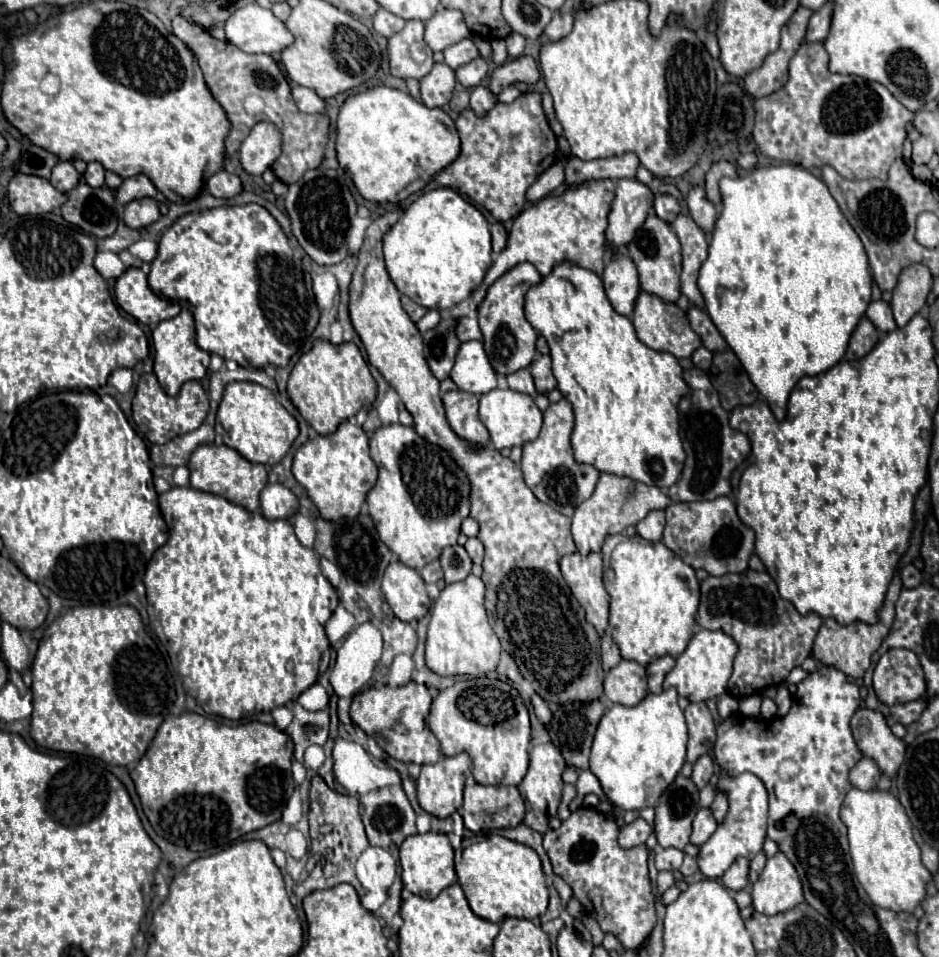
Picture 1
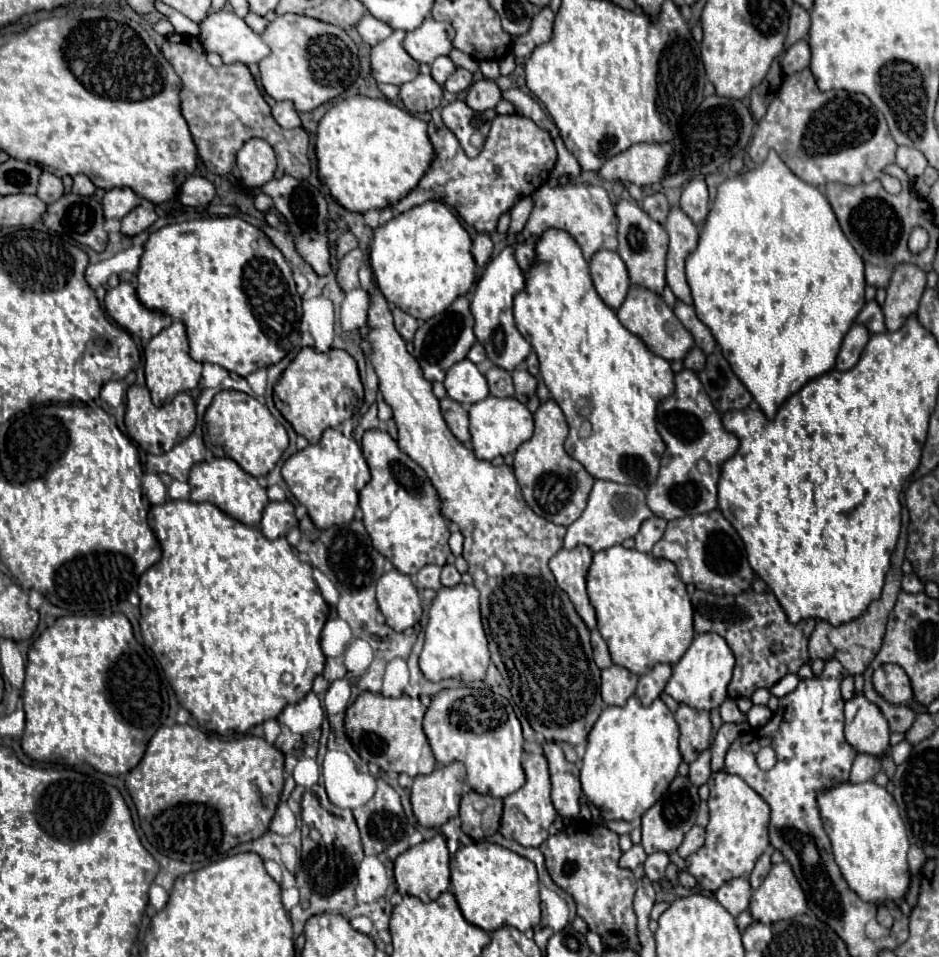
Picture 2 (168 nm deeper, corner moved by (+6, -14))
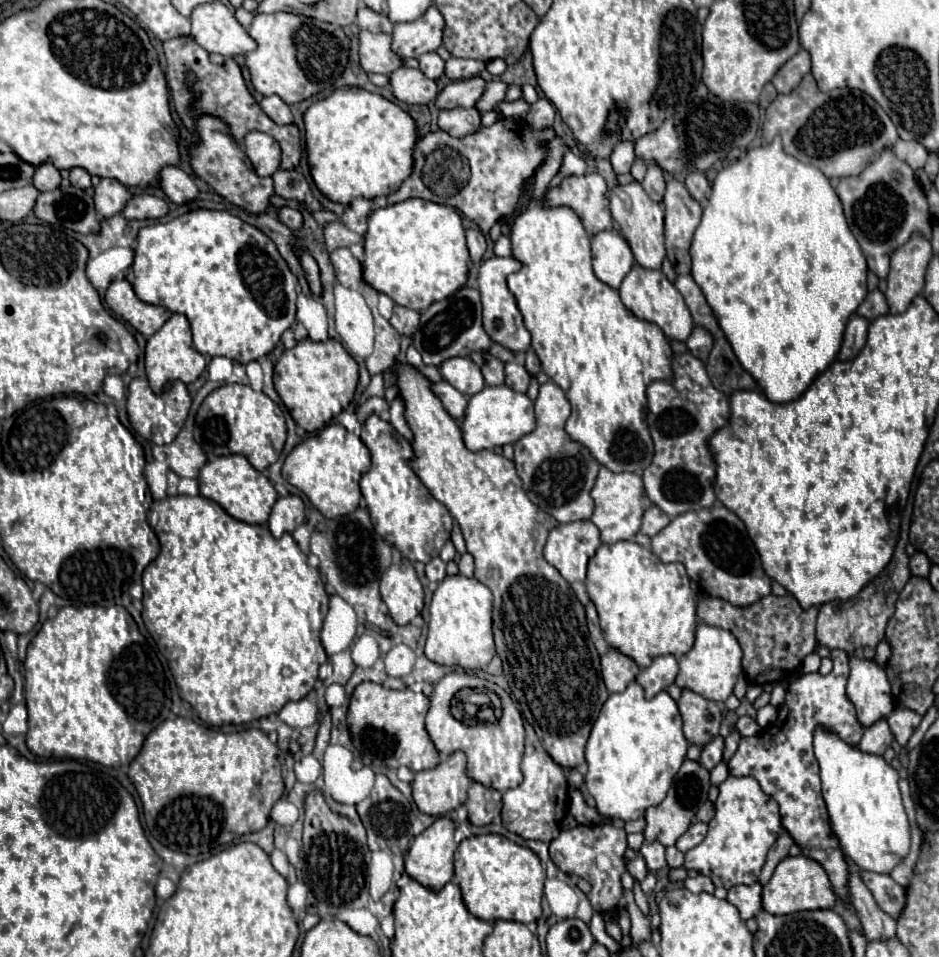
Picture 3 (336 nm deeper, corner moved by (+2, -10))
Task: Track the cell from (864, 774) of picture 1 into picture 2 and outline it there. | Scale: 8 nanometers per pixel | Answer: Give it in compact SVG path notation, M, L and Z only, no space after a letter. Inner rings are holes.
M856 755L856 761L852 765L850 783L864 783L872 781L874 775L880 771L880 759L874 755Z

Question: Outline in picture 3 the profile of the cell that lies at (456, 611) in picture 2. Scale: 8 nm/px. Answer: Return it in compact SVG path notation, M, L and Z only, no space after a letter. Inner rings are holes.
M446 575L430 603L430 625L426 657L438 665L462 667L466 671L486 669L496 655L492 637L492 591L474 577Z

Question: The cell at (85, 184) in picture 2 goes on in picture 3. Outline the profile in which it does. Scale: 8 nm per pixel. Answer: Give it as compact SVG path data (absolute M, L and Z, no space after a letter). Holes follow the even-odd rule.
M82 167L70 169L70 183L72 183L74 187L80 187L80 189L92 187L92 183L90 183L90 173L88 173L86 169L82 169Z

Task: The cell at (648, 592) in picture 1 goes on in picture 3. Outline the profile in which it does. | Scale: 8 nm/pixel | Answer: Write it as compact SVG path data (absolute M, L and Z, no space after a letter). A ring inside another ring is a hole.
M636 541L602 543L588 563L586 589L592 603L596 605L600 627L608 645L634 659L640 669L648 667L658 655L672 653L674 657L680 657L692 649L696 633L696 597L690 589L690 579L682 563L666 565L652 551L644 549Z

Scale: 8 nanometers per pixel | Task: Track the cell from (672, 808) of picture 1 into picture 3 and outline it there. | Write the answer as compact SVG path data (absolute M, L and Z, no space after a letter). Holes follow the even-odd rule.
M684 759L666 799L656 805L656 807L650 807L646 811L646 829L644 829L644 837L648 843L652 841L660 841L662 845L674 845L676 839L680 835L686 833L686 829L690 827L690 823L694 821L694 815L696 811L706 803L708 799L708 789L710 789L710 773L698 763L698 761L690 761L690 759Z

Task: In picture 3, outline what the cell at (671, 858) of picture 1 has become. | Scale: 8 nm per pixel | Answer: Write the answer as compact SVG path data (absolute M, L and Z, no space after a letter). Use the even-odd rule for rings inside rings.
M654 841L654 843L644 843L640 847L640 855L644 857L646 865L650 871L658 871L662 867L666 867L666 859L664 859L664 845Z

